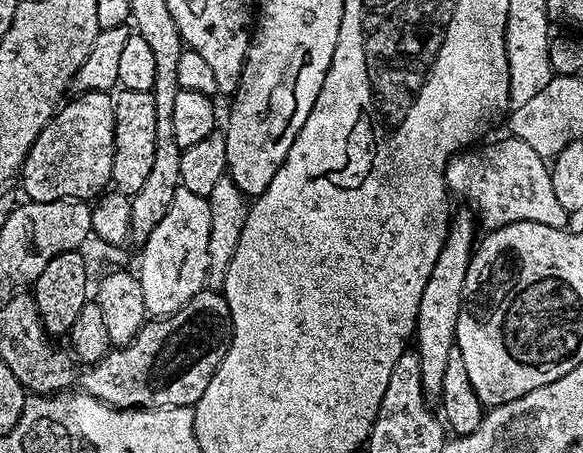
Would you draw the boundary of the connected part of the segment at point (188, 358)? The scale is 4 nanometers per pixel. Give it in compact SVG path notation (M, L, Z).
M205 287L187 301L177 313L169 317L145 320L132 342L113 348L101 361L95 362L80 377L79 388L113 405L115 409L161 409L167 405L190 405L195 407L202 399L216 368L222 363L232 343L232 316L223 292Z

